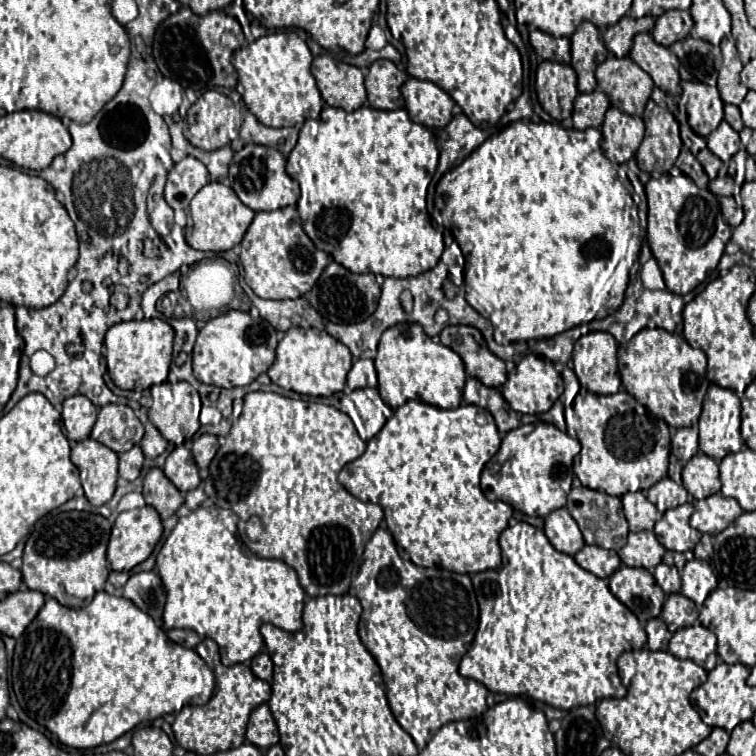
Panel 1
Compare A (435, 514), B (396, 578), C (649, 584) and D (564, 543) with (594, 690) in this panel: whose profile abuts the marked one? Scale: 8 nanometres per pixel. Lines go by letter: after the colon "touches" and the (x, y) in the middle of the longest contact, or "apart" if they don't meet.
A: touches (500, 550)
B: touches (472, 642)
C: touches (622, 603)
D: touches (554, 547)

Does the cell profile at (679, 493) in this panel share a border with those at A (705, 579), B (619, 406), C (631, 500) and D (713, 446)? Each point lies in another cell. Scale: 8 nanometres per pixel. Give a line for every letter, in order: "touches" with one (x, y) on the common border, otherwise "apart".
A: apart
B: touches (656, 482)
C: touches (652, 503)
D: apart

